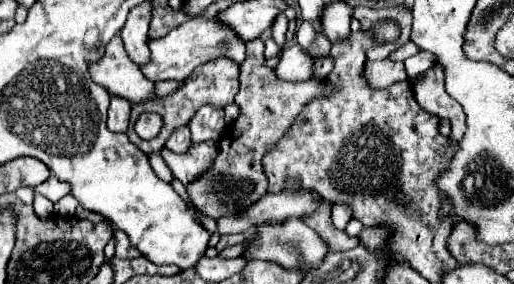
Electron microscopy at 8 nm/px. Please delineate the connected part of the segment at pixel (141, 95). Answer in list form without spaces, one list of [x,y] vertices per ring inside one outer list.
[[[115,36],[105,50],[105,56],[101,60],[103,72],[93,72],[91,64],[91,76],[97,84],[105,86],[113,96],[123,96],[129,102],[145,102],[155,100],[153,96],[153,82],[149,82],[141,72],[129,72],[133,62],[129,60],[121,36]]]

